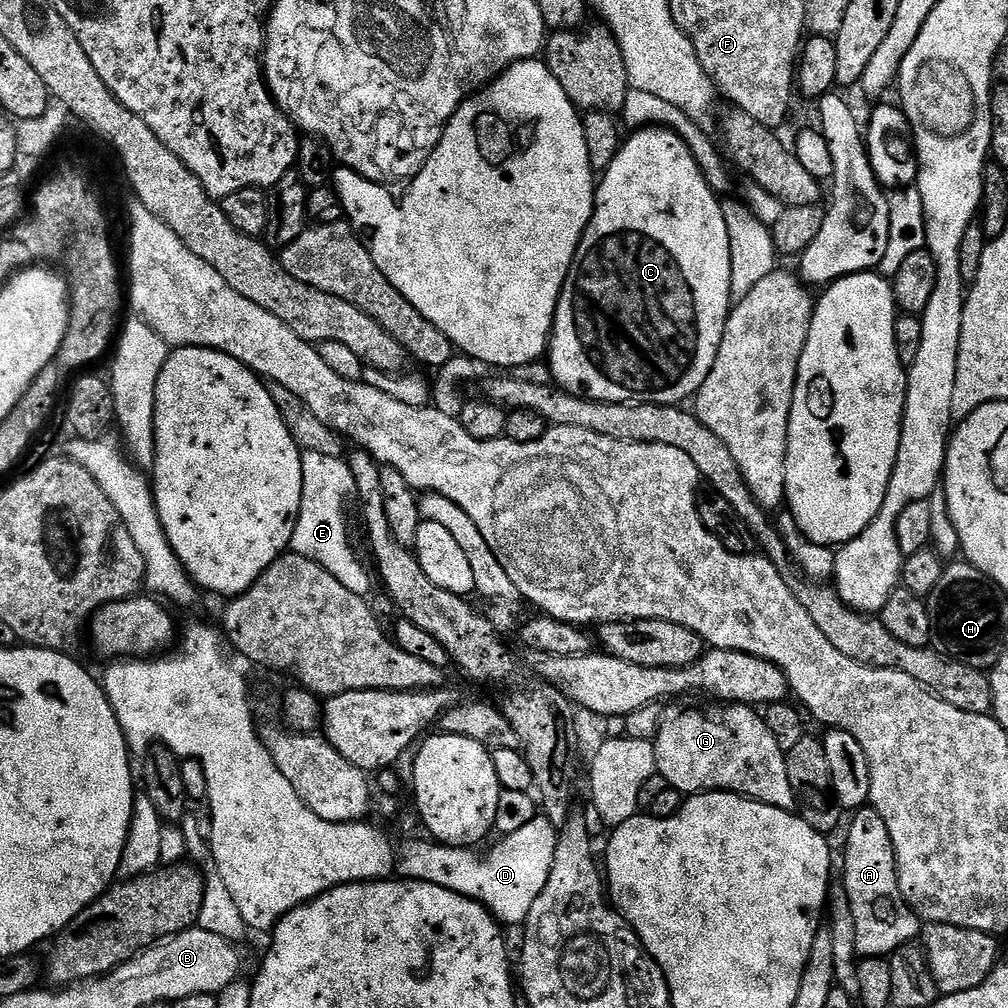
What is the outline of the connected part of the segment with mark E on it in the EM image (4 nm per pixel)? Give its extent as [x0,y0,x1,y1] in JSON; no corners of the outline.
[291,452,374,597]

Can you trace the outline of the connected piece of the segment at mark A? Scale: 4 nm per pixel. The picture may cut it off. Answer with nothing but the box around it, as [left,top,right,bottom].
[842,806,922,958]

